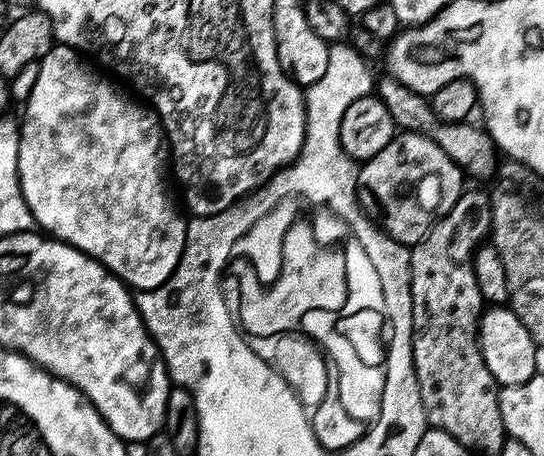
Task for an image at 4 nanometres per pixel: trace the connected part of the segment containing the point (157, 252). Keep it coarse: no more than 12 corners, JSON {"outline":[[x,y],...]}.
{"outline":[[56,44],[23,103],[33,223],[133,291],[188,222],[166,135]]}

